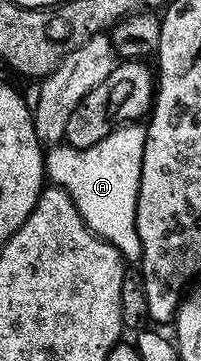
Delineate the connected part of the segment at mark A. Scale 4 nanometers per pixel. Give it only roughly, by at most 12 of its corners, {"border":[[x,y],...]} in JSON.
{"border":[[145,124],[44,153],[49,184],[126,263],[136,203]]}

